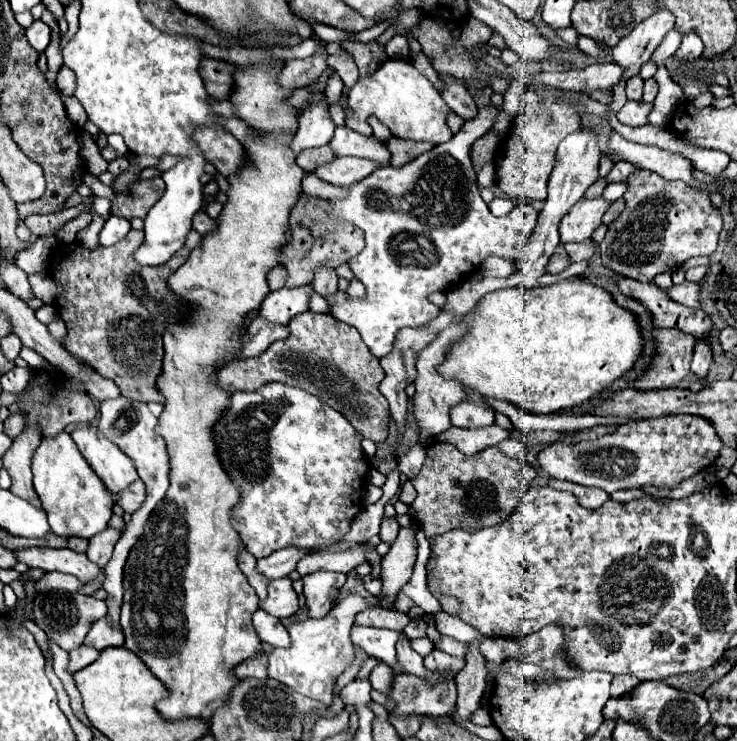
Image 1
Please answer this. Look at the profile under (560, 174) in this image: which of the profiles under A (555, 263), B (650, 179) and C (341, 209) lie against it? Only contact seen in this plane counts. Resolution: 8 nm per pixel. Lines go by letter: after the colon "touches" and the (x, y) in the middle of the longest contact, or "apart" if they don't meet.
A: touches (551, 256)
B: apart
C: touches (529, 238)

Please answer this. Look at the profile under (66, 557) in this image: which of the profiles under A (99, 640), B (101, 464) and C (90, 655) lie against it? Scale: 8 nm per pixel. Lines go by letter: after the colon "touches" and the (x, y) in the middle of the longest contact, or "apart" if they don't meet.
A: apart
B: apart
C: apart

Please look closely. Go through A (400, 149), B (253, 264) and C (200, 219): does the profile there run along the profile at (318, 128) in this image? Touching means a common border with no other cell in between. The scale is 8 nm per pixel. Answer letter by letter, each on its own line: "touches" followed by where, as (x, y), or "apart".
A: apart
B: touches (295, 134)
C: apart

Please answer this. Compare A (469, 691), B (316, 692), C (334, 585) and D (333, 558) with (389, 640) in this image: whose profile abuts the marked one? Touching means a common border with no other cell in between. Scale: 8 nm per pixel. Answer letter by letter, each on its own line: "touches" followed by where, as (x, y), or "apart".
A: apart
B: touches (349, 635)
C: apart
D: apart

